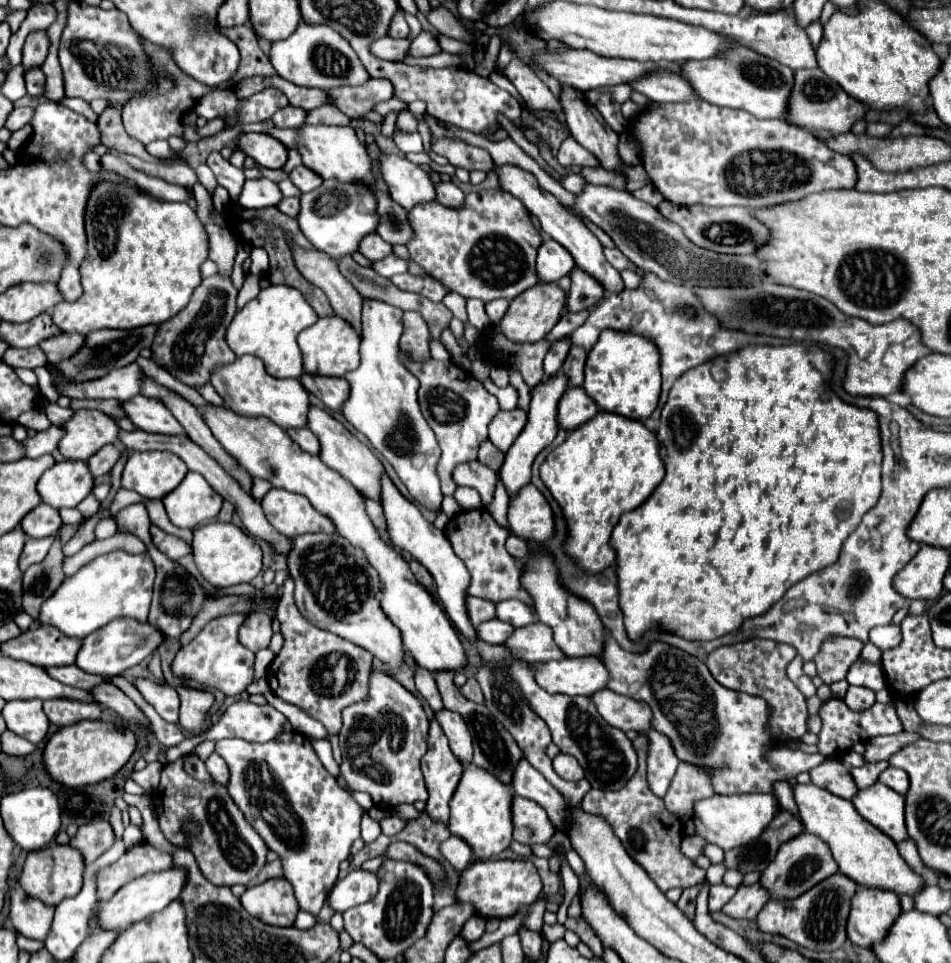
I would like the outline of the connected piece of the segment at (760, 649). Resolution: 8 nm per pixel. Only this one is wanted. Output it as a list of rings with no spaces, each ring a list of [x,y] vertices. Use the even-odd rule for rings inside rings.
[[[749,639],[733,645],[723,645],[709,653],[707,667],[713,673],[713,677],[727,689],[743,691],[749,695],[757,695],[769,703],[769,721],[767,731],[773,741],[787,743],[797,741],[807,731],[807,705],[803,693],[793,685],[793,681],[787,677],[785,669],[789,661],[797,655],[797,651],[789,645],[767,641],[767,639]]]

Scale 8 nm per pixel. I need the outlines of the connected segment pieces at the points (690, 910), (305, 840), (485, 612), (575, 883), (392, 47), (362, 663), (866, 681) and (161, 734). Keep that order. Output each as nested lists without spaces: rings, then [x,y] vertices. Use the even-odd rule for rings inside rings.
[[[695,885],[695,887],[689,887],[683,891],[681,899],[677,901],[677,907],[689,917],[693,919],[693,913],[695,913],[695,899],[697,899],[697,893],[701,891],[701,885]]]
[[[297,731],[281,733],[281,737],[275,737],[273,741],[267,743],[221,739],[215,745],[215,753],[219,753],[231,769],[231,779],[227,783],[229,795],[243,811],[247,821],[265,839],[269,849],[279,853],[285,869],[285,879],[289,879],[289,883],[293,885],[299,907],[307,913],[317,915],[329,895],[329,889],[333,889],[337,881],[339,863],[349,857],[353,841],[359,839],[361,835],[361,817],[365,813],[363,807],[347,791],[343,791],[337,785],[335,777],[321,765],[317,753],[311,747],[311,739],[307,739]],[[261,765],[269,769],[271,777],[259,777]]]
[[[469,597],[467,609],[469,609],[469,617],[471,617],[473,625],[479,625],[481,621],[495,619],[495,603],[491,603],[491,601],[485,601],[479,597]]]
[[[565,857],[561,860],[561,869],[565,871],[560,871],[560,876],[562,884],[565,889],[564,902],[557,917],[559,917],[559,923],[563,923],[567,919],[567,910],[572,901],[572,899],[579,893],[579,880],[578,876],[573,872],[566,862]]]
[[[381,37],[371,45],[373,55],[381,59],[391,59],[391,61],[401,61],[409,55],[411,39],[393,39],[393,37]]]
[[[289,577],[283,585],[283,597],[277,607],[277,619],[281,621],[281,633],[285,643],[279,655],[273,659],[267,671],[267,681],[271,691],[283,701],[303,709],[313,719],[321,721],[329,733],[339,733],[341,711],[353,703],[359,703],[369,693],[369,677],[373,655],[359,645],[353,645],[335,633],[317,629],[301,617],[293,601],[295,581]]]
[[[857,659],[849,673],[847,673],[847,681],[851,685],[861,685],[861,687],[869,687],[873,691],[885,689],[885,675],[881,673],[881,665],[879,663],[869,663],[865,659]]]
[[[119,675],[113,677],[113,679],[107,679],[107,681],[111,681],[113,685],[117,685],[123,693],[127,693],[141,707],[141,710],[147,715],[149,721],[151,721],[154,735],[160,745],[171,747],[178,745],[184,740],[185,737],[179,725],[170,724],[163,720],[155,709],[141,697],[141,693],[137,693],[137,689],[133,689],[133,683],[129,683],[127,679],[123,679]]]

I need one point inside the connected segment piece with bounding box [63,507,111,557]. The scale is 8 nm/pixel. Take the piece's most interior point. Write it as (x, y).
(85, 534)

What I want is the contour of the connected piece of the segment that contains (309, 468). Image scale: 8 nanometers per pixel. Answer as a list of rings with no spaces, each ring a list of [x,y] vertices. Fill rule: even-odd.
[[[213,405],[205,409],[203,419],[213,431],[215,439],[223,445],[223,449],[229,455],[237,457],[237,461],[241,461],[241,467],[251,477],[261,477],[277,489],[287,489],[305,495],[319,513],[333,521],[341,537],[345,537],[349,543],[357,545],[365,553],[369,565],[377,569],[381,581],[381,591],[377,593],[381,609],[399,627],[403,635],[403,645],[413,655],[419,667],[425,667],[431,673],[445,669],[459,671],[465,667],[465,649],[459,641],[459,635],[451,627],[451,621],[447,619],[445,611],[415,579],[403,555],[391,543],[381,539],[379,531],[367,515],[365,497],[355,489],[351,481],[345,481],[345,477],[329,469],[317,455],[309,455],[303,449],[297,449],[287,431],[273,425],[265,417],[243,417],[227,407]]]

